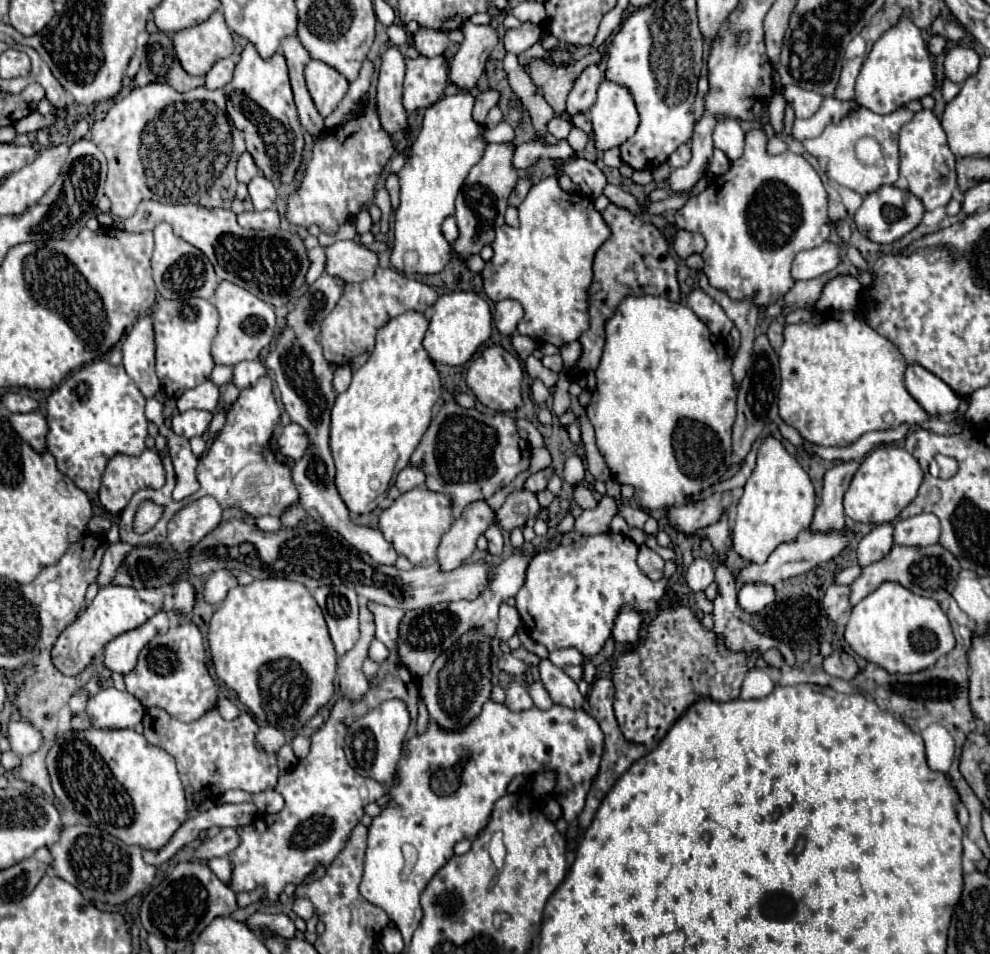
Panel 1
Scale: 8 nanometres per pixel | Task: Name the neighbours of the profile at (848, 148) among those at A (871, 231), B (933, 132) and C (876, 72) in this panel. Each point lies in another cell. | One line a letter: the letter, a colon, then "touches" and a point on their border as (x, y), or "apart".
A: touches (880, 187)
B: touches (898, 146)
C: touches (880, 113)

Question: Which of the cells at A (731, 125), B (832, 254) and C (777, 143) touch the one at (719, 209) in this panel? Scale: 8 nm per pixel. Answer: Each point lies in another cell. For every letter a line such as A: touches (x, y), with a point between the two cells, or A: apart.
A: touches (743, 149)
B: touches (801, 251)
C: touches (772, 153)

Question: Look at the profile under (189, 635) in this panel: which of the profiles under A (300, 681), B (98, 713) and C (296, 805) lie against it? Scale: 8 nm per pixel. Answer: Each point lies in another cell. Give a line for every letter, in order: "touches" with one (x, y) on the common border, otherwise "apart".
A: touches (205, 646)
B: touches (136, 698)
C: apart

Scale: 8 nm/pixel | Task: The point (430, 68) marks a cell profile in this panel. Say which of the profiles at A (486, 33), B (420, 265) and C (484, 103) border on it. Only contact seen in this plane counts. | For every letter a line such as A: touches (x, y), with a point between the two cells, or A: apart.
A: touches (447, 71)
B: touches (433, 103)
C: apart

